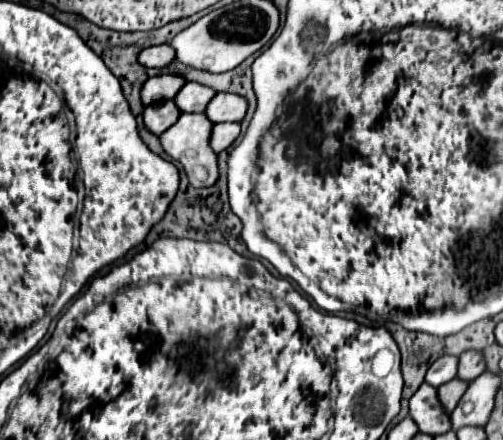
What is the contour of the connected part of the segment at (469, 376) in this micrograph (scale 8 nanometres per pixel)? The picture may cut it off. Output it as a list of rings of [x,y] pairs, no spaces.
[[[468,350],[460,356],[460,364],[458,364],[458,378],[460,380],[466,380],[466,382],[472,382],[476,380],[482,372],[486,370],[486,364],[484,364],[484,358],[480,352],[474,352],[474,350]]]

